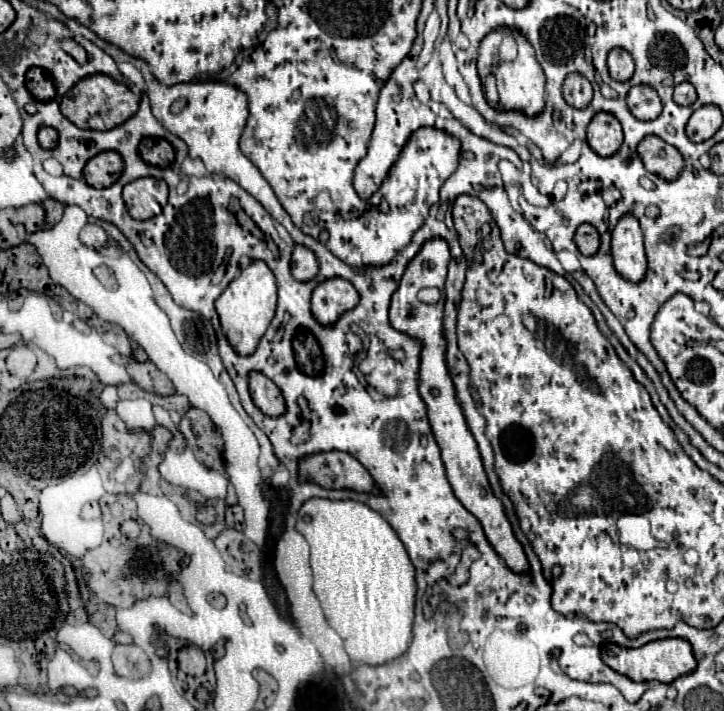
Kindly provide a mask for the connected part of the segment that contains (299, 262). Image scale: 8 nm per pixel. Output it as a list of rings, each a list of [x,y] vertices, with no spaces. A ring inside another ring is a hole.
[[[294,245],[294,253],[292,253],[292,275],[294,275],[294,279],[310,281],[316,273],[318,273],[316,255],[304,245]]]

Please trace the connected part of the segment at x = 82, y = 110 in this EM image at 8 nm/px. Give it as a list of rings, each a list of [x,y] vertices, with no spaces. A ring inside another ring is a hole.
[[[96,73],[96,75],[88,75],[84,79],[80,79],[64,97],[62,97],[62,113],[66,119],[70,119],[76,127],[80,129],[112,129],[122,125],[124,121],[128,121],[136,111],[138,111],[138,103],[140,97],[136,93],[132,93],[124,83],[114,81],[108,75]]]

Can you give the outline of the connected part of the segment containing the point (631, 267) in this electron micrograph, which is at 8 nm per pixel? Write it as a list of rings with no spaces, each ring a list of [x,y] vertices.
[[[624,215],[612,231],[612,255],[616,271],[628,281],[642,281],[646,273],[646,253],[642,231],[632,215]]]

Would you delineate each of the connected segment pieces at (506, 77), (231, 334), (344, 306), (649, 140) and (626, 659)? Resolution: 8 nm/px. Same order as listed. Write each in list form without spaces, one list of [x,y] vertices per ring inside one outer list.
[[[516,33],[516,41],[518,41],[518,57],[512,63],[502,63],[496,65],[494,75],[498,81],[499,103],[506,109],[522,109],[522,113],[526,115],[536,115],[544,109],[544,71],[540,67],[540,63],[536,61],[534,49],[528,43],[528,39],[522,33]]]
[[[252,261],[246,269],[242,269],[240,277],[236,277],[228,285],[228,289],[216,299],[216,311],[220,315],[222,331],[228,343],[240,355],[254,353],[276,311],[276,277],[268,269],[268,265],[264,261]]]
[[[332,277],[312,291],[312,315],[322,325],[332,325],[344,311],[354,309],[358,301],[360,295],[350,281]]]
[[[648,135],[638,143],[638,155],[646,169],[662,179],[676,179],[684,167],[684,159],[678,149],[656,135]]]
[[[660,639],[646,643],[638,649],[624,649],[614,643],[608,643],[602,647],[602,659],[606,665],[610,665],[614,671],[630,677],[632,681],[660,681],[660,683],[672,683],[674,679],[688,675],[696,669],[696,657],[692,653],[692,645],[684,639]]]

